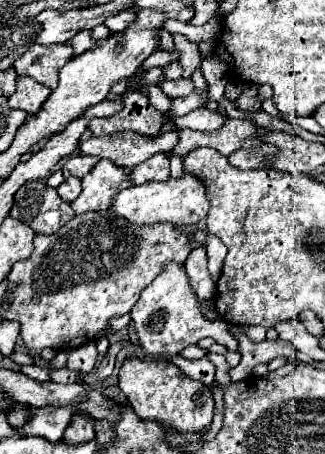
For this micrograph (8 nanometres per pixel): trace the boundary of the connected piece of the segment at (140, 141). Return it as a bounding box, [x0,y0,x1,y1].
[81,130,179,168]

